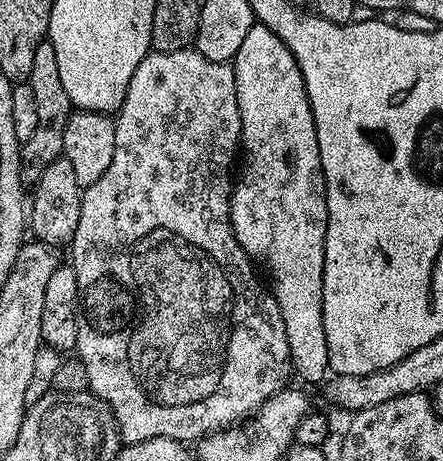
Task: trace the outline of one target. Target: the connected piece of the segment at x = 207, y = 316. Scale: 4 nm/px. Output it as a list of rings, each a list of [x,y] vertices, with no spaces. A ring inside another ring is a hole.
[[[194,48],[178,50],[177,52],[161,52],[156,50],[149,52],[137,64],[137,72],[133,72],[133,80],[129,80],[129,92],[123,101],[123,107],[117,111],[115,118],[115,127],[117,128],[117,148],[113,152],[113,164],[109,164],[105,176],[97,180],[97,184],[86,187],[82,191],[83,203],[81,204],[81,220],[77,220],[77,232],[71,237],[69,251],[71,258],[69,264],[77,272],[77,288],[79,289],[79,306],[81,307],[82,317],[77,324],[77,344],[74,353],[85,364],[85,376],[87,385],[92,394],[96,394],[109,408],[115,417],[115,423],[119,426],[119,437],[124,443],[140,442],[149,440],[157,436],[172,438],[178,442],[188,444],[196,440],[207,437],[208,434],[215,433],[216,430],[225,430],[229,426],[242,423],[244,419],[255,413],[266,404],[277,392],[288,389],[290,378],[293,378],[293,367],[291,365],[291,353],[289,352],[289,340],[285,336],[285,324],[281,320],[281,308],[277,308],[275,295],[271,293],[266,285],[259,283],[259,278],[255,275],[256,267],[253,265],[251,257],[241,248],[237,236],[231,227],[231,191],[233,189],[233,170],[231,174],[231,165],[236,165],[237,151],[241,146],[243,129],[241,128],[241,112],[237,108],[237,84],[235,83],[235,67],[231,62],[214,62],[205,60],[199,51]]]

